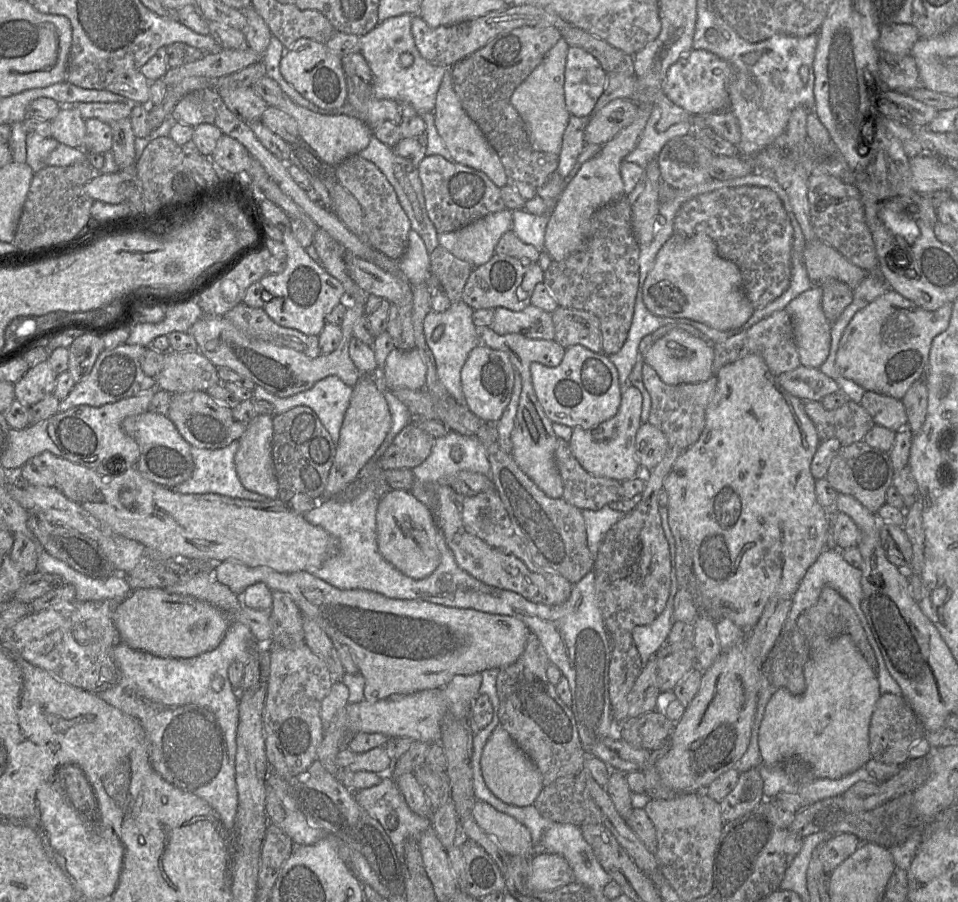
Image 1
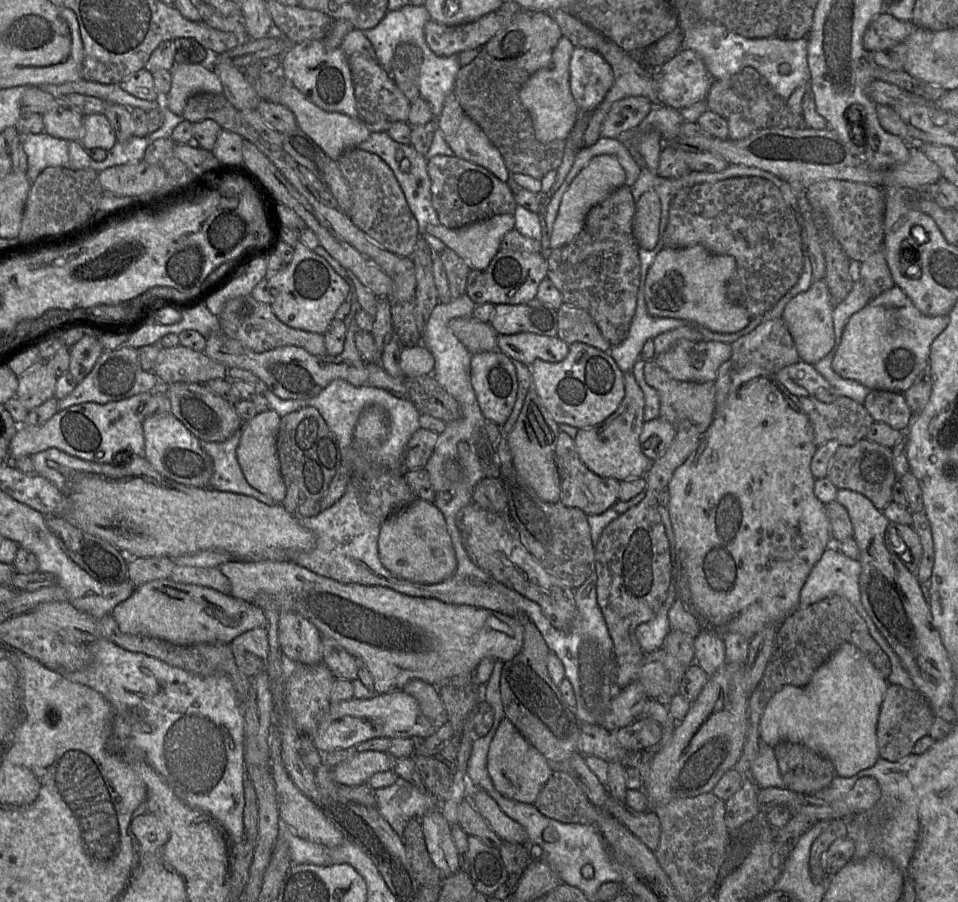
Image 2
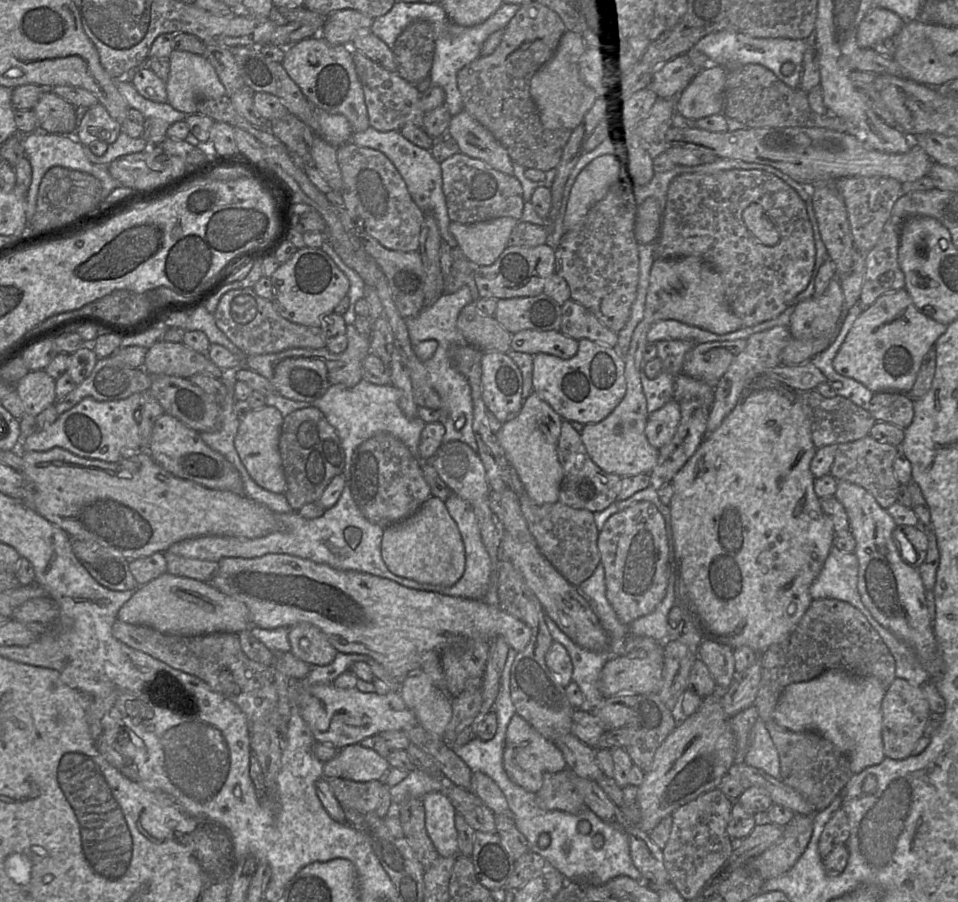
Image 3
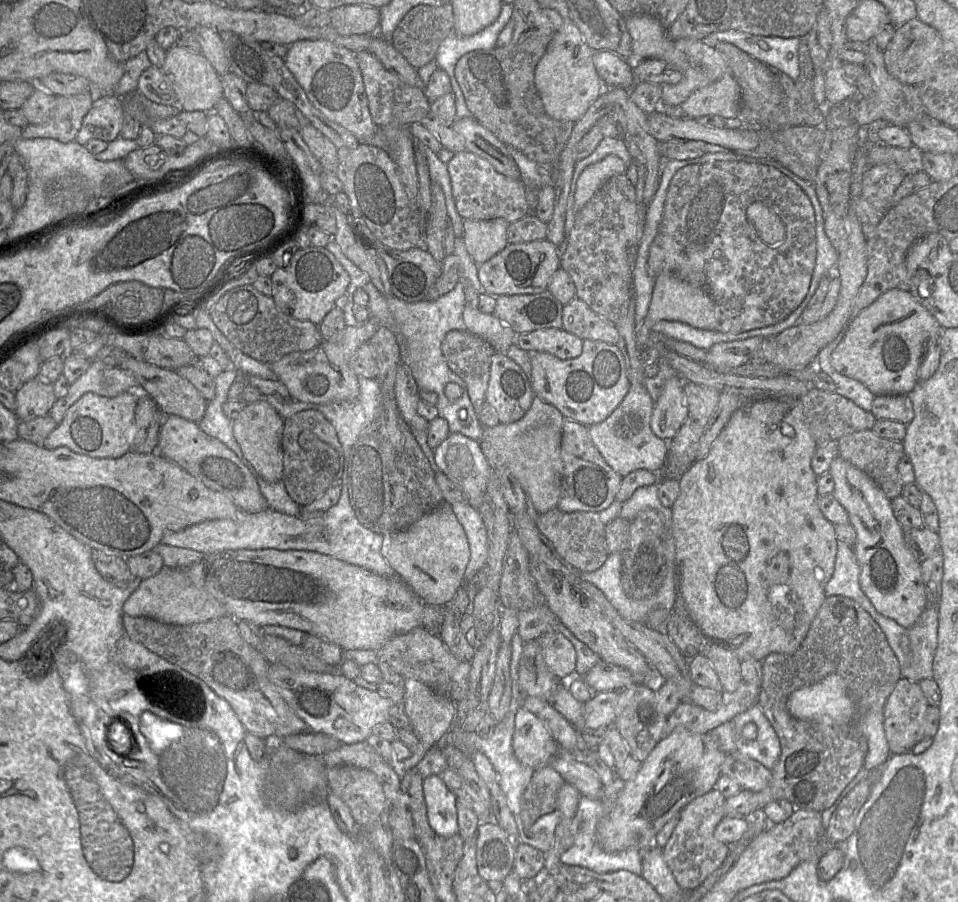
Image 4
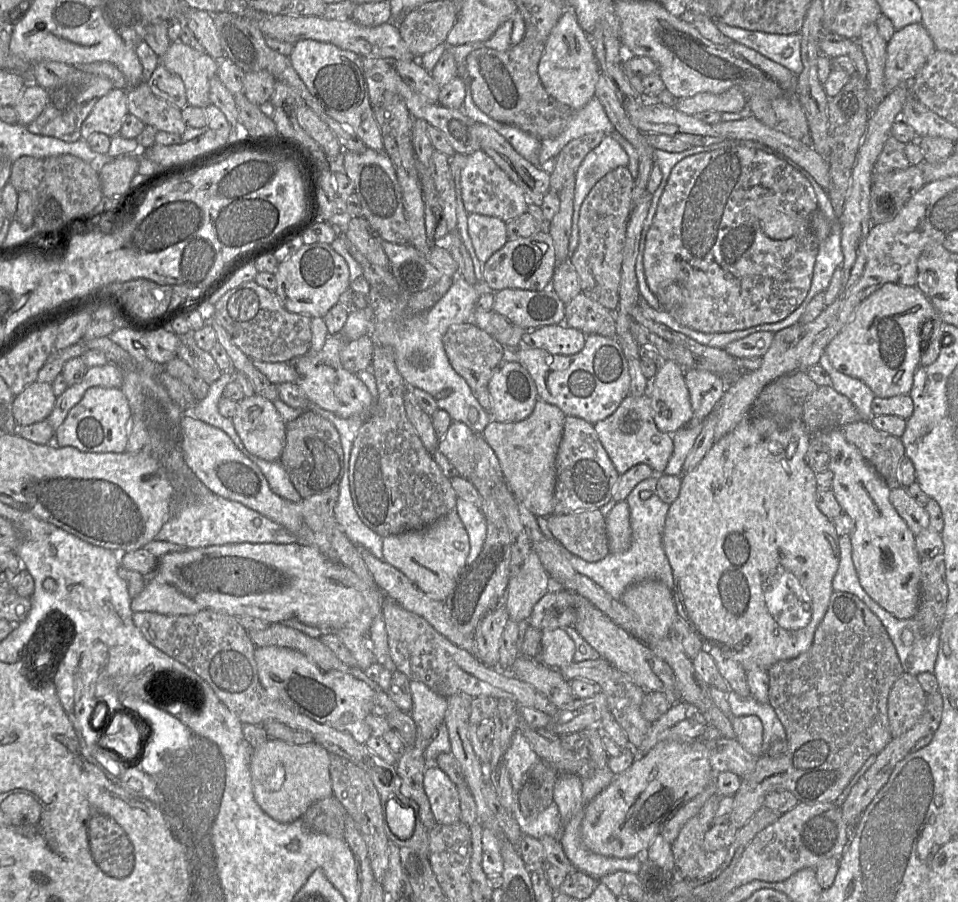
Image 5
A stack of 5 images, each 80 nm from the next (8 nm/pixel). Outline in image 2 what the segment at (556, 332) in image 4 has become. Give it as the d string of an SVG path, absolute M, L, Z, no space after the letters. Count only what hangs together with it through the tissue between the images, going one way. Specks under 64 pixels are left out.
M532 332L498 335L499 351L512 360L531 366L533 361L541 359L548 362L560 362L569 352L570 344L558 336L545 336Z

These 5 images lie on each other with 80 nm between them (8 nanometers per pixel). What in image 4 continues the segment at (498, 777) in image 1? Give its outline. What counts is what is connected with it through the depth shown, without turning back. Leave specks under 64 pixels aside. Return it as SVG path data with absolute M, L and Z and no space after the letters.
M523 707L515 714L512 746L516 758L534 770L548 765L560 747L542 720Z

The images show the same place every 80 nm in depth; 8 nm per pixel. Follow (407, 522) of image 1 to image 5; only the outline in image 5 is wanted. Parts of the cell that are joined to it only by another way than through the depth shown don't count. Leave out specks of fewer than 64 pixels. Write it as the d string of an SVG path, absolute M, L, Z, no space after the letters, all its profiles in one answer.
M455 510L426 527L383 539L383 559L402 572L419 590L439 601L445 601L452 592L466 566L469 552L468 533Z

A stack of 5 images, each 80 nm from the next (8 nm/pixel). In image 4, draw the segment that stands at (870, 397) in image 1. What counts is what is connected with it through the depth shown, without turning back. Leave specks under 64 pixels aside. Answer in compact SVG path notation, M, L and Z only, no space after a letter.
M908 394L877 395L871 410L876 419L889 419L907 425L914 418L912 401Z

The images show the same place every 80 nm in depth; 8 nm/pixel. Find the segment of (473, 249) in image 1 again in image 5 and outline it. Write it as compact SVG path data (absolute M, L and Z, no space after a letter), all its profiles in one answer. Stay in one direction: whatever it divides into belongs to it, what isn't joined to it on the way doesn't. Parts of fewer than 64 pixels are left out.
M469 214L468 234L475 254L483 264L507 242L506 222L496 217Z

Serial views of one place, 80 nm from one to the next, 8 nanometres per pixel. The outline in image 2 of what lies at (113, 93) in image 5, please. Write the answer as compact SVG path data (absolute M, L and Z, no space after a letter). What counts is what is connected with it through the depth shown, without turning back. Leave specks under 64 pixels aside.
M104 113L84 116L81 144L87 149L104 148L109 151L117 142L116 134Z

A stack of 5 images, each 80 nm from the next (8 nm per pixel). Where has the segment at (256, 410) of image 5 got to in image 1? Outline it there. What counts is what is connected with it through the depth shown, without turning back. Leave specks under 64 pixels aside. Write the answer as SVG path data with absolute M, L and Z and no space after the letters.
M258 415L246 425L239 439L239 448L235 455L236 472L242 485L249 491L265 496L270 500L278 498L278 481L272 458L273 416Z

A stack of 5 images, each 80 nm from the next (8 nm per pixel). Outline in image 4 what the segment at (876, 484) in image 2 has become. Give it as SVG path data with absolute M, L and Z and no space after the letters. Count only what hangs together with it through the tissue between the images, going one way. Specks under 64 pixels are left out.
M872 429L861 430L838 440L838 455L871 477L890 500L902 495L904 484L897 468L899 461L905 455L901 441L879 437Z

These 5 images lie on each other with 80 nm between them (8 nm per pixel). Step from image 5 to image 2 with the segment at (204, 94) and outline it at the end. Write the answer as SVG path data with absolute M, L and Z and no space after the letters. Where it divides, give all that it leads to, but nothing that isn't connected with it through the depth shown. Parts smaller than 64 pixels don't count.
M174 63L165 104L174 114L181 115L190 97L201 93L222 94L222 91L213 68L206 68L202 63Z

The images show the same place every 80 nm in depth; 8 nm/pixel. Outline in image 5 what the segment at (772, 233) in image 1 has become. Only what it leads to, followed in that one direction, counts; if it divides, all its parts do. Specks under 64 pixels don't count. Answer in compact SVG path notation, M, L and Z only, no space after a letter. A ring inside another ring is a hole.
M735 144L686 157L672 169L647 235L644 251L644 270L647 284L654 295L671 284L678 285L682 292L682 303L677 307L670 307L668 312L682 325L699 332L733 332L760 324L781 321L802 304L811 286L819 248L819 242L811 229L811 218L817 209L816 194L809 180L791 163L775 154L742 144ZM767 207L773 207L794 220L796 232L790 238L786 240L772 240L765 234L759 219L759 210Z

